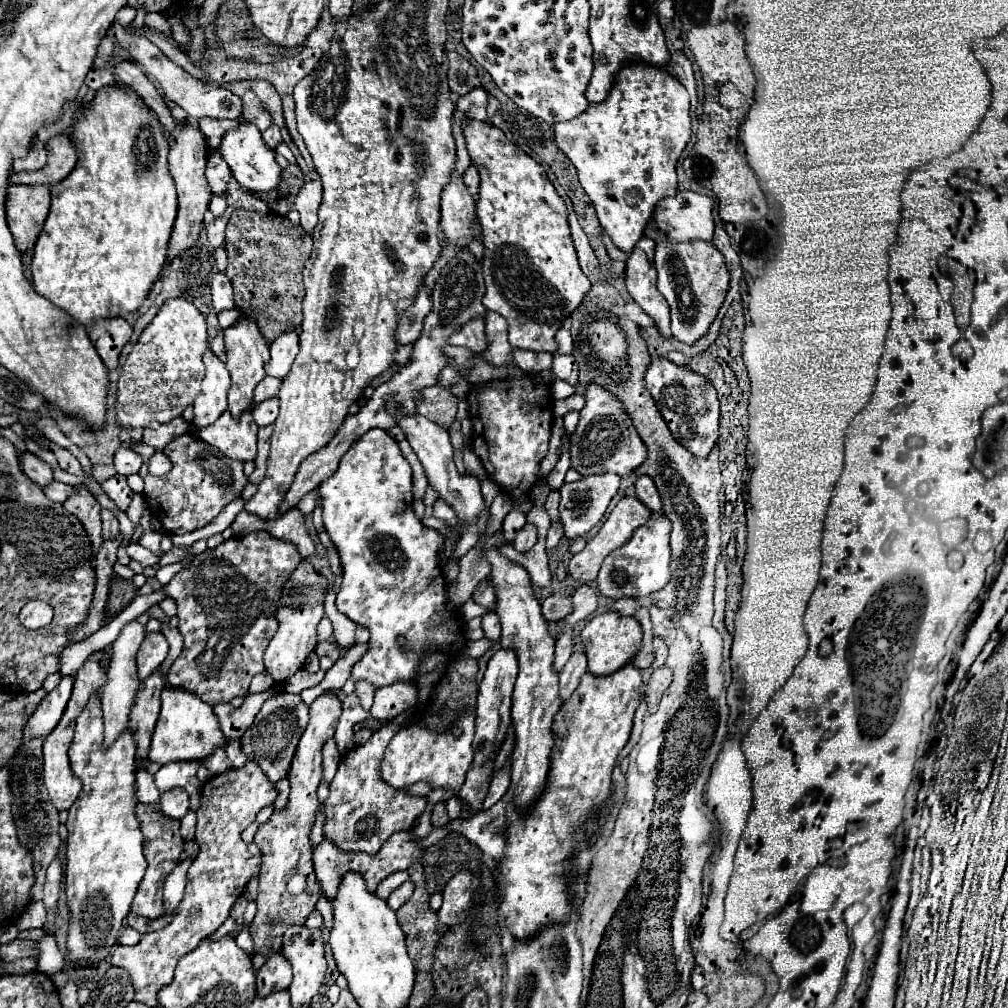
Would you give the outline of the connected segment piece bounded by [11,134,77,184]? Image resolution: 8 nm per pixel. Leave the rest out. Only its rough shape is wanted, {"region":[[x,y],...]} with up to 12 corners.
{"region":[[67,134],[47,142],[47,166],[13,172],[13,184],[57,184],[75,168]]}

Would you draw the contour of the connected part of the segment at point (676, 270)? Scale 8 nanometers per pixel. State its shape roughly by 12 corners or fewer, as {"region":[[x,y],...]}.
{"region":[[659,242],[671,332],[693,344],[729,288],[711,242]]}

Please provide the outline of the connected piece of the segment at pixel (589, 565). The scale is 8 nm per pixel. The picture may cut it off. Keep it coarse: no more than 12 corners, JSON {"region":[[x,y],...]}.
{"region":[[621,498],[601,530],[569,560],[577,582],[595,580],[603,558],[647,522],[651,510]]}

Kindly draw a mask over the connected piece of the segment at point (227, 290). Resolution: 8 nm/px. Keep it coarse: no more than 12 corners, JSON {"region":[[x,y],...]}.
{"region":[[223,272],[211,282],[217,312],[235,306],[231,282]]}

